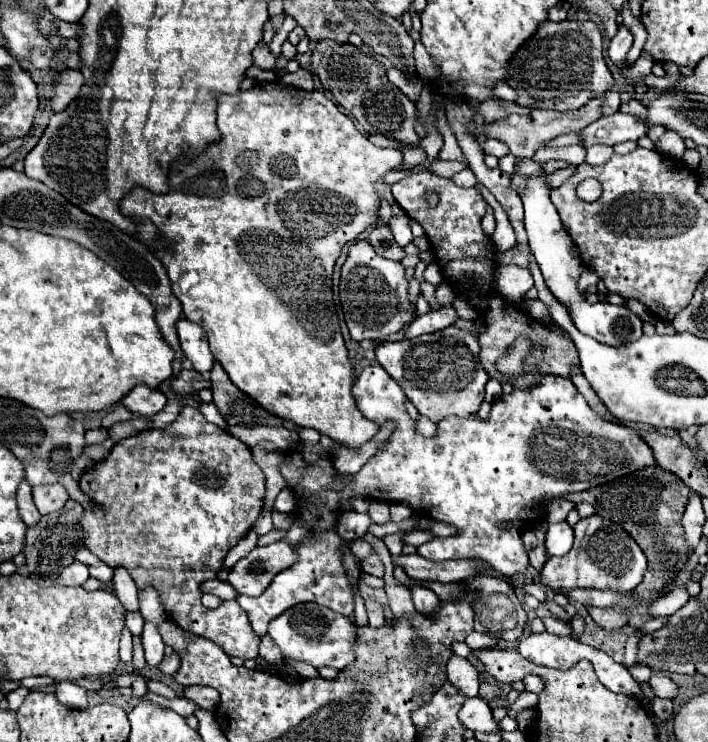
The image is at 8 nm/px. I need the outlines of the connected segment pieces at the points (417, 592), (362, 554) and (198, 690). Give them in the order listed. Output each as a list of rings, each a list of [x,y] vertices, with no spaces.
[[[415,585],[411,587],[411,593],[413,593],[413,603],[415,603],[415,609],[423,615],[435,615],[439,611],[439,597],[427,589],[427,587],[421,587],[421,585]]]
[[[355,539],[355,541],[353,541],[353,555],[355,555],[357,559],[363,561],[363,559],[367,559],[371,553],[373,553],[373,547],[371,547],[369,543],[365,543],[363,539]]]
[[[189,685],[185,689],[185,697],[195,701],[197,705],[201,705],[207,711],[213,711],[215,705],[219,703],[219,693],[211,687],[205,687],[205,685]]]

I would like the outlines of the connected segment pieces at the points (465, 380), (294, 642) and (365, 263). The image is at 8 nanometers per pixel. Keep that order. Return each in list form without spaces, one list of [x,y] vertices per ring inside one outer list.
[[[447,327],[439,333],[379,345],[375,355],[383,369],[401,385],[407,399],[433,423],[439,423],[447,415],[467,417],[477,413],[485,397],[489,377],[479,363],[479,343],[473,333]]]
[[[299,603],[287,609],[269,623],[267,635],[281,649],[285,661],[301,661],[315,669],[333,667],[337,671],[343,671],[355,661],[355,623],[349,617],[317,603]]]
[[[357,239],[347,251],[339,283],[339,299],[343,301],[345,323],[351,339],[357,343],[363,339],[383,341],[387,335],[397,333],[403,325],[407,325],[415,313],[413,305],[409,303],[407,287],[409,285],[401,263],[379,257],[375,249],[371,249],[369,241]]]

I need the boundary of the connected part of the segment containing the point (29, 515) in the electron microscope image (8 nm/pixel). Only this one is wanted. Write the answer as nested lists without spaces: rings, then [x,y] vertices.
[[[23,479],[19,483],[19,489],[17,489],[17,503],[19,503],[19,515],[21,519],[27,523],[27,527],[35,525],[39,521],[39,511],[33,503],[33,497],[31,497],[31,485],[27,483],[27,479]]]

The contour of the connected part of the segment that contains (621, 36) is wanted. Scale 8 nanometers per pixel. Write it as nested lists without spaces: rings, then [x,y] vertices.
[[[619,25],[617,35],[611,39],[611,45],[609,45],[609,59],[615,65],[621,65],[623,59],[627,57],[627,51],[631,49],[631,45],[633,45],[633,35],[631,35],[629,27],[627,25]]]

